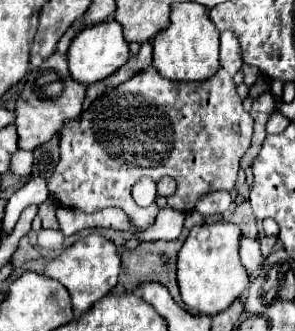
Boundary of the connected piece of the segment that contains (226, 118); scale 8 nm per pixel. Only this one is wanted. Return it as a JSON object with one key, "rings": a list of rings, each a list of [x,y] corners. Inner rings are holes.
{"rings":[[[233,31],[221,33],[221,53],[219,53],[219,71],[205,81],[165,81],[153,65],[143,69],[133,79],[121,83],[119,87],[109,89],[101,97],[97,97],[89,109],[85,109],[79,117],[67,119],[61,127],[61,159],[55,167],[55,173],[47,179],[47,189],[61,207],[81,209],[85,213],[93,213],[105,207],[123,209],[133,227],[143,231],[155,223],[159,207],[141,209],[135,205],[131,197],[131,183],[141,177],[151,177],[159,181],[161,177],[173,177],[177,189],[167,199],[167,207],[177,209],[181,213],[191,213],[195,201],[217,189],[231,191],[237,181],[239,161],[243,153],[249,149],[253,119],[243,109],[243,101],[237,95],[237,85],[233,83],[233,75],[241,69],[241,45]]]}

